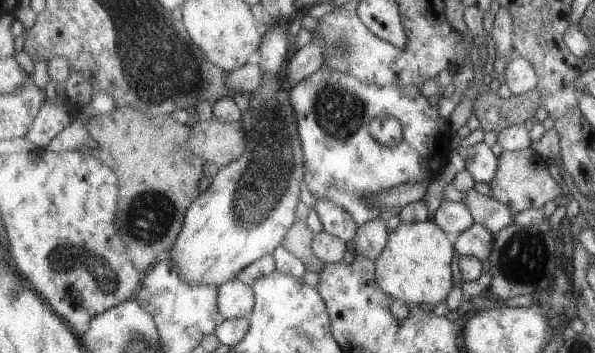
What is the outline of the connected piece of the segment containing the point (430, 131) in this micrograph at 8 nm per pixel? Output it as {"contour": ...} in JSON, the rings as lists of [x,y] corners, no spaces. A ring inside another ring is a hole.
{"contour":[[[326,64],[317,70],[314,74],[305,78],[300,84],[297,84],[292,90],[290,90],[289,100],[291,105],[295,110],[295,116],[297,117],[298,130],[301,134],[303,149],[305,152],[306,159],[306,176],[305,181],[308,184],[310,192],[316,196],[317,199],[330,199],[345,209],[348,209],[354,217],[354,220],[359,224],[363,225],[369,223],[370,221],[379,218],[379,214],[382,212],[380,208],[374,204],[373,196],[380,195],[384,192],[388,192],[391,188],[397,187],[398,185],[403,185],[404,183],[422,183],[423,181],[430,181],[436,178],[444,168],[446,160],[448,160],[448,155],[451,154],[453,149],[451,148],[450,142],[452,142],[452,137],[454,132],[449,128],[450,122],[441,116],[440,108],[438,103],[430,104],[426,96],[422,96],[420,92],[420,87],[414,85],[369,85],[368,83],[363,83],[358,76],[355,75],[345,75],[340,71],[328,67]],[[377,116],[393,116],[398,118],[403,126],[404,138],[396,146],[388,146],[380,144],[370,132],[370,124]]]}

